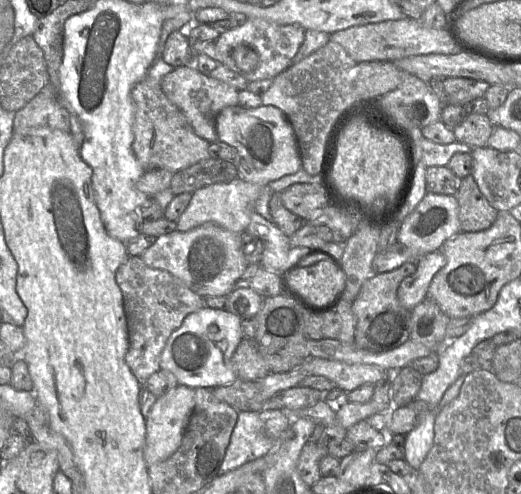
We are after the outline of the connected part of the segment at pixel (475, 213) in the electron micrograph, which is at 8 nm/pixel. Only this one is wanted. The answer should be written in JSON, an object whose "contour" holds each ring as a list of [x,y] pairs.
{"contour":[[[472,174],[462,178],[455,197],[459,205],[461,231],[483,231],[495,222],[498,211],[482,194]]]}

